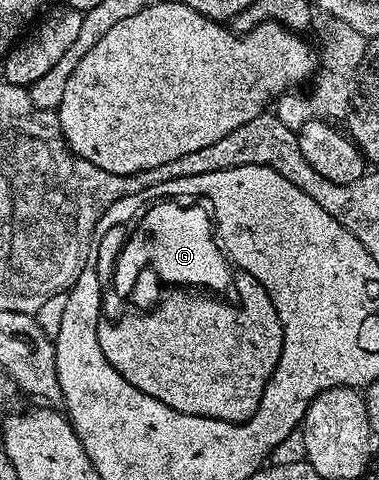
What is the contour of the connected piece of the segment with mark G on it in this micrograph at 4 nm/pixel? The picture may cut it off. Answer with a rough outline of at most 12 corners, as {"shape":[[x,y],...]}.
{"shape":[[161,201],[119,248],[129,296],[146,267],[170,285],[233,286],[205,206]]}

